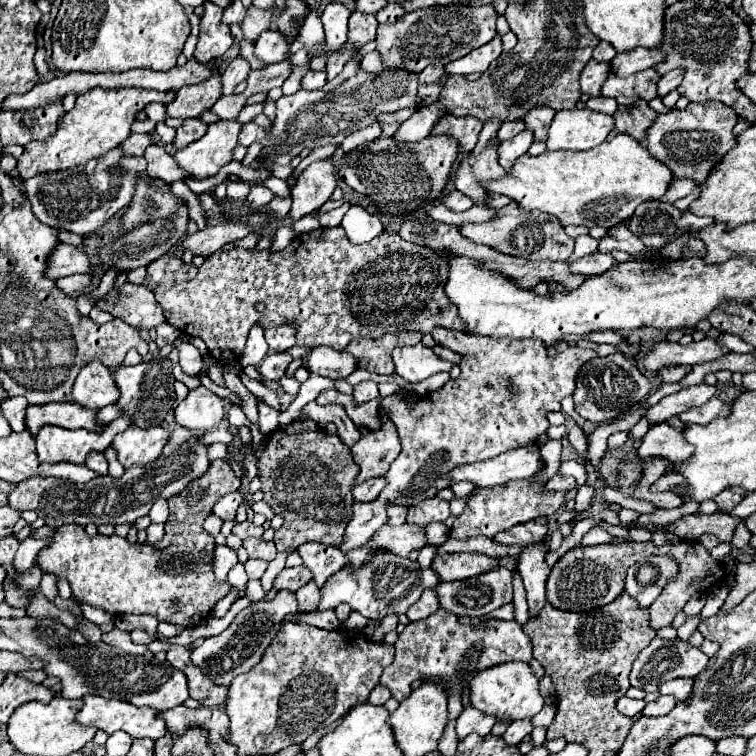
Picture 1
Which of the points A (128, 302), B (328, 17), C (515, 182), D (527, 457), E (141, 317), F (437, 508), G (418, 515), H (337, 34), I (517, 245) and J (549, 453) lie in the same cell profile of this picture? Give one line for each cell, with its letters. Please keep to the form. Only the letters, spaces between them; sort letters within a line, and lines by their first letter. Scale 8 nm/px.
A E
B H
C
D
F G
I
J

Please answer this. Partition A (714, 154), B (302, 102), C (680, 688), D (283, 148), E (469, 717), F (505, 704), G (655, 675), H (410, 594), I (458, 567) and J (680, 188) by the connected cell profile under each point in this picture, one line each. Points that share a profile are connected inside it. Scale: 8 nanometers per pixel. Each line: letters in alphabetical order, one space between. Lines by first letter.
A
B D
C
E
F
G
H
I
J

